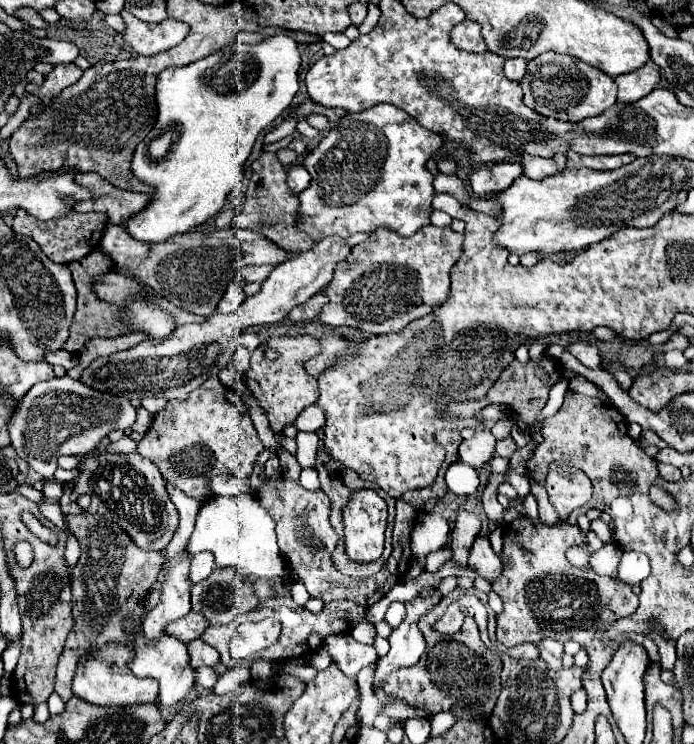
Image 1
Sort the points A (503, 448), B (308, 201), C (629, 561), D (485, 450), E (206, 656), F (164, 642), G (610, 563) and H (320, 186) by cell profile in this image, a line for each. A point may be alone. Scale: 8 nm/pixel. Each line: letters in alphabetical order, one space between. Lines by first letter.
A
B H
C
D
E
F
G

